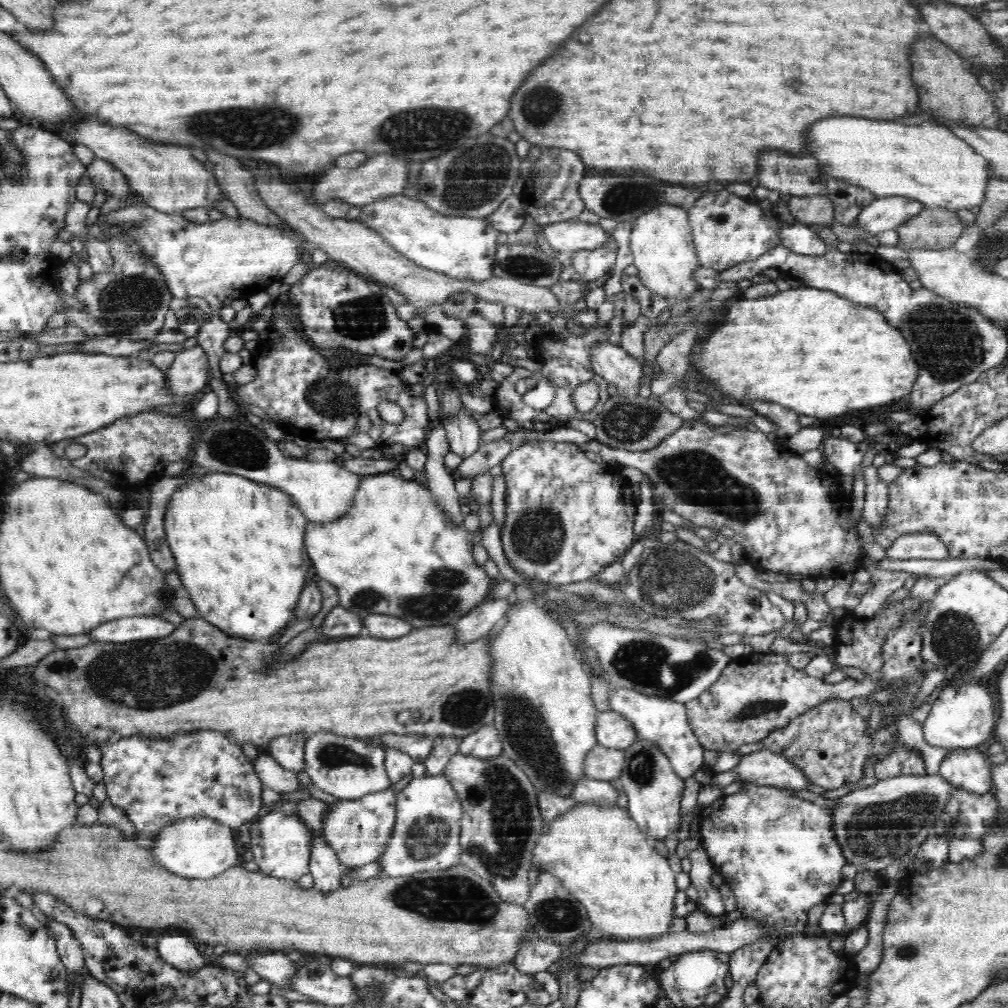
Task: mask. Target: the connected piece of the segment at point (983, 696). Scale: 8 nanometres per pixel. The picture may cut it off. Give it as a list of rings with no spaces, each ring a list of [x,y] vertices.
[[[966,683],[959,686],[947,684],[940,697],[932,704],[932,709],[922,723],[924,739],[936,747],[952,749],[984,748],[996,727],[996,698],[988,686]]]

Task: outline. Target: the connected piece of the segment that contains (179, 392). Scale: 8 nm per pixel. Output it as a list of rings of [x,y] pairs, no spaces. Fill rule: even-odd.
[[[196,345],[176,353],[173,363],[165,370],[165,388],[172,396],[200,395],[208,389],[210,377],[208,356],[199,345]]]

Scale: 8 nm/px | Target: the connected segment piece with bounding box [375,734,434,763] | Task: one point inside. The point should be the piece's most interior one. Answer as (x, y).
(418, 747)

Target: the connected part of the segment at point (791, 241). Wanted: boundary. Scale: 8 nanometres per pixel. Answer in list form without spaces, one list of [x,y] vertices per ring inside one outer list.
[[[794,221],[792,224],[784,224],[780,245],[806,256],[822,256],[830,248],[810,226]]]

